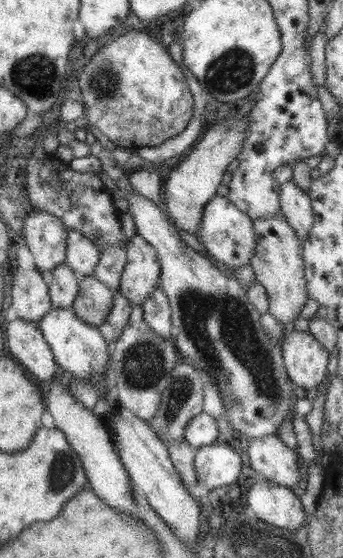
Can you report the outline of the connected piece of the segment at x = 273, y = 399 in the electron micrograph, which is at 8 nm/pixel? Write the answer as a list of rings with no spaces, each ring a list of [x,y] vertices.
[[[138,192],[127,193],[128,210],[133,216],[136,232],[141,235],[155,250],[160,264],[160,287],[169,299],[173,310],[173,328],[177,328],[177,336],[173,338],[181,360],[191,364],[198,371],[211,374],[221,389],[223,401],[227,405],[228,421],[247,438],[263,438],[277,435],[282,422],[291,415],[293,392],[287,384],[288,375],[284,368],[282,347],[276,345],[268,332],[260,323],[261,313],[249,302],[246,292],[237,279],[229,278],[219,271],[205,257],[199,255],[178,235],[173,225],[161,211],[161,204],[150,200]]]

